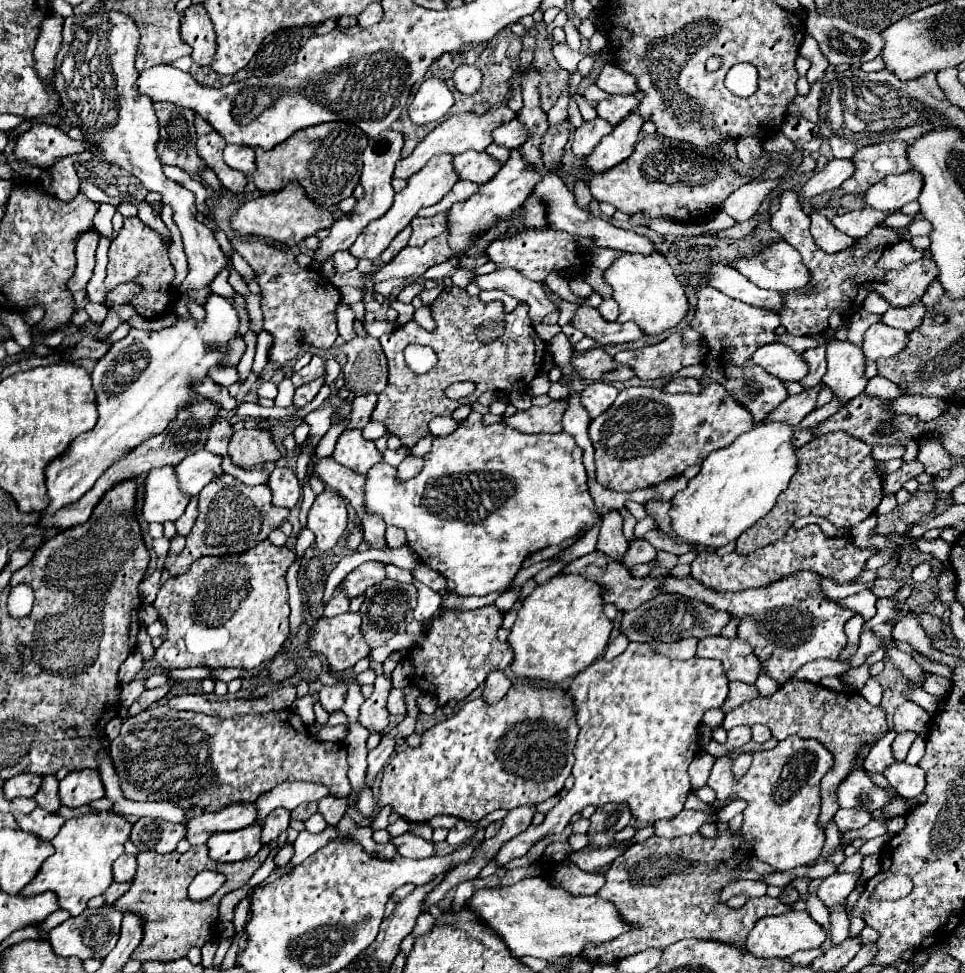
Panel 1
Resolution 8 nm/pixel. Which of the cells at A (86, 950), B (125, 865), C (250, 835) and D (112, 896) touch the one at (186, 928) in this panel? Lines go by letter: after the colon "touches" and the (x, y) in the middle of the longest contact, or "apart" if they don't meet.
A: touches (119, 908)
B: touches (136, 868)
C: touches (231, 861)
D: touches (123, 894)

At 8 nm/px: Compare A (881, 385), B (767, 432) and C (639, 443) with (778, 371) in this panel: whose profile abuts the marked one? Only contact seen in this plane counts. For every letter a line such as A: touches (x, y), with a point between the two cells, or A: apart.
A: apart
B: apart
C: apart

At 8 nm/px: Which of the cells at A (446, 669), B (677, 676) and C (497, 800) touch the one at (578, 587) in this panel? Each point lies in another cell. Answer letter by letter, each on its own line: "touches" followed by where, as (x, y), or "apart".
A: touches (512, 651)
B: touches (585, 667)
C: touches (553, 685)

